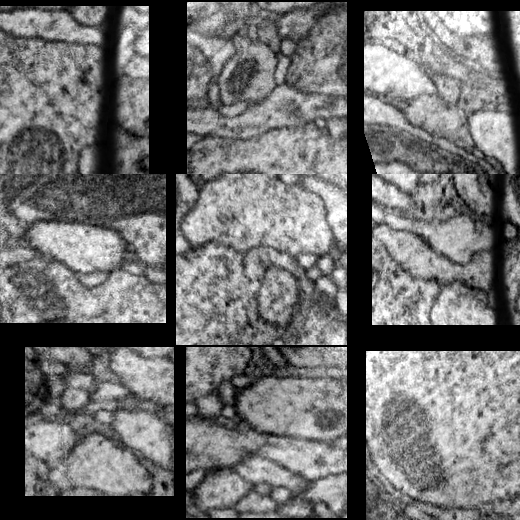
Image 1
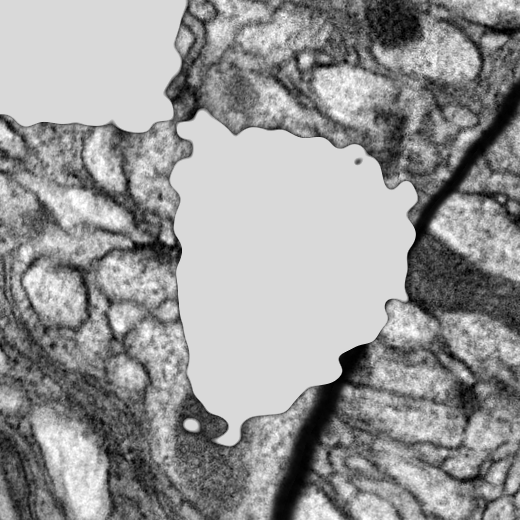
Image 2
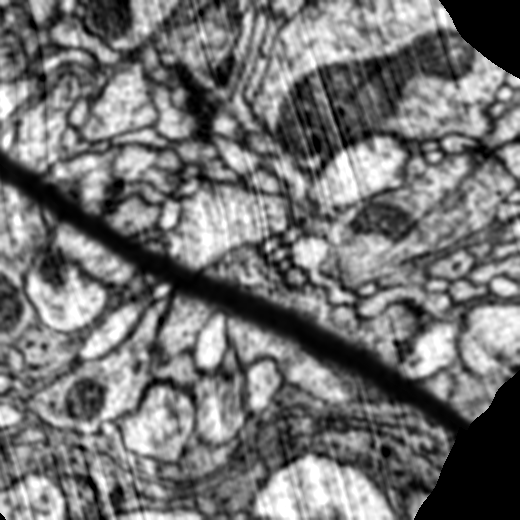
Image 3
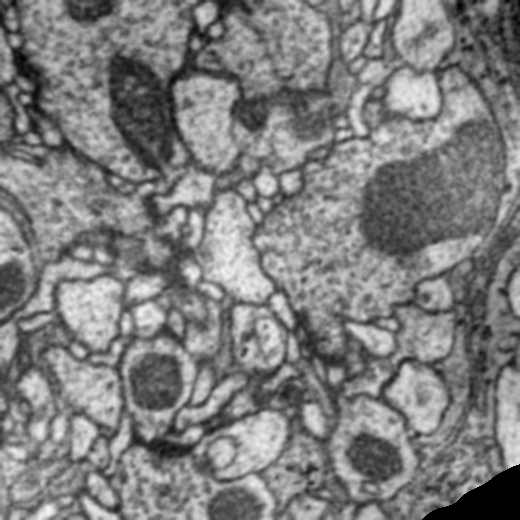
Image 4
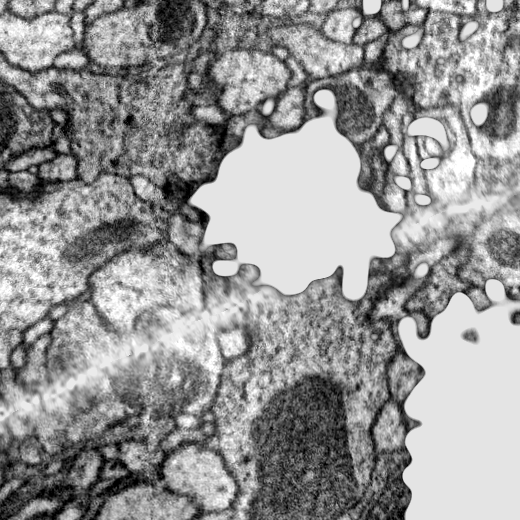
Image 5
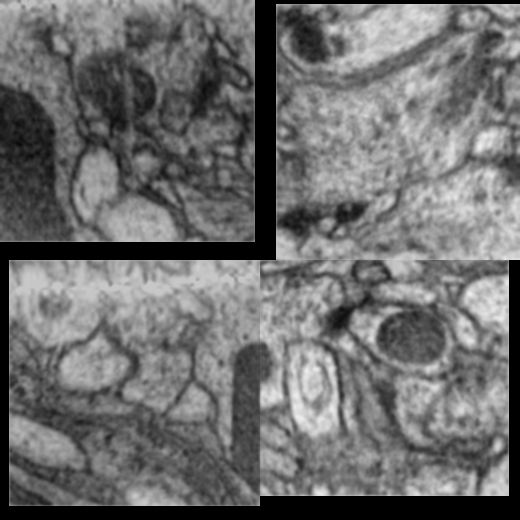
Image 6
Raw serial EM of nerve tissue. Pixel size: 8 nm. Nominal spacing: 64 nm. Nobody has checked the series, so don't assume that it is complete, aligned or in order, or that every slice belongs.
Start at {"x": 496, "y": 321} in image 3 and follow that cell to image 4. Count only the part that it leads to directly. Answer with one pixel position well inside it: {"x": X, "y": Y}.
{"x": 421, "y": 32}

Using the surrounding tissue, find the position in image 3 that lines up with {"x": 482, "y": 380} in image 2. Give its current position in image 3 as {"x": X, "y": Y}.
{"x": 475, "y": 131}

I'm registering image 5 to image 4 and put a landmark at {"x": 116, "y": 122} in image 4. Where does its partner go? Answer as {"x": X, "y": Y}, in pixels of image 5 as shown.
{"x": 92, "y": 218}

